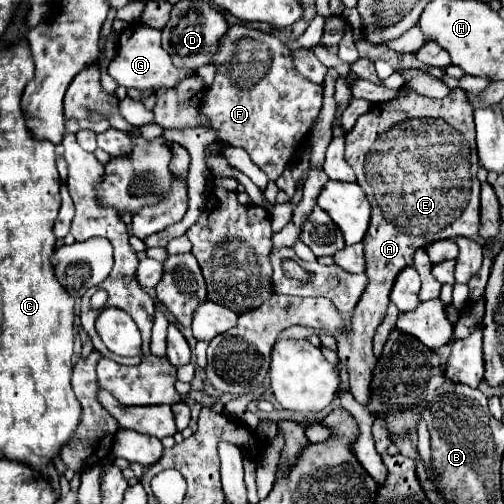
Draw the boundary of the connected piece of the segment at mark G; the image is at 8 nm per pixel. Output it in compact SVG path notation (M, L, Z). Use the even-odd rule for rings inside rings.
M132 23L120 33L118 51L116 51L116 57L108 65L108 73L118 85L122 85L126 89L134 87L134 89L140 89L140 91L172 89L182 79L194 75L194 71L190 71L190 69L174 67L170 55L160 45L160 31L152 29L152 27L146 27L144 23Z

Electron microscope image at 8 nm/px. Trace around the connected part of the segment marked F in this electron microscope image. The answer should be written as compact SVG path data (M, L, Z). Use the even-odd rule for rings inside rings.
M232 25L222 35L220 49L212 55L210 65L216 67L216 77L200 101L200 111L208 119L208 127L218 133L216 141L244 149L250 159L270 177L270 181L276 181L288 163L298 155L322 107L322 87L302 77L292 59L292 51L278 37L246 25Z

